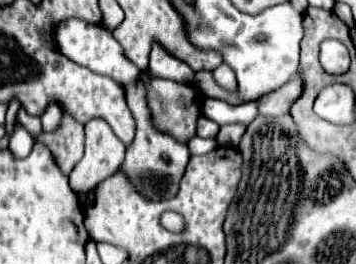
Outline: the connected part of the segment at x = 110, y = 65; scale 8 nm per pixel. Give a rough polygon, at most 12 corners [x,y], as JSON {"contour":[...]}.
{"contour":[[79,19],[57,25],[59,51],[121,85],[141,73],[111,31]]}

